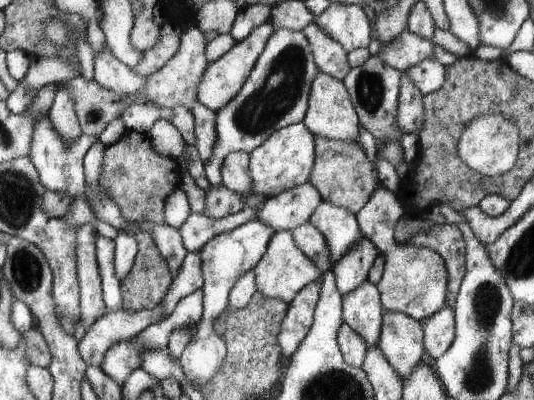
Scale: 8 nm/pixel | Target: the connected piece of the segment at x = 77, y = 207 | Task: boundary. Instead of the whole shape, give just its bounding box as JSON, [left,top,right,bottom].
[29,114,98,225]

